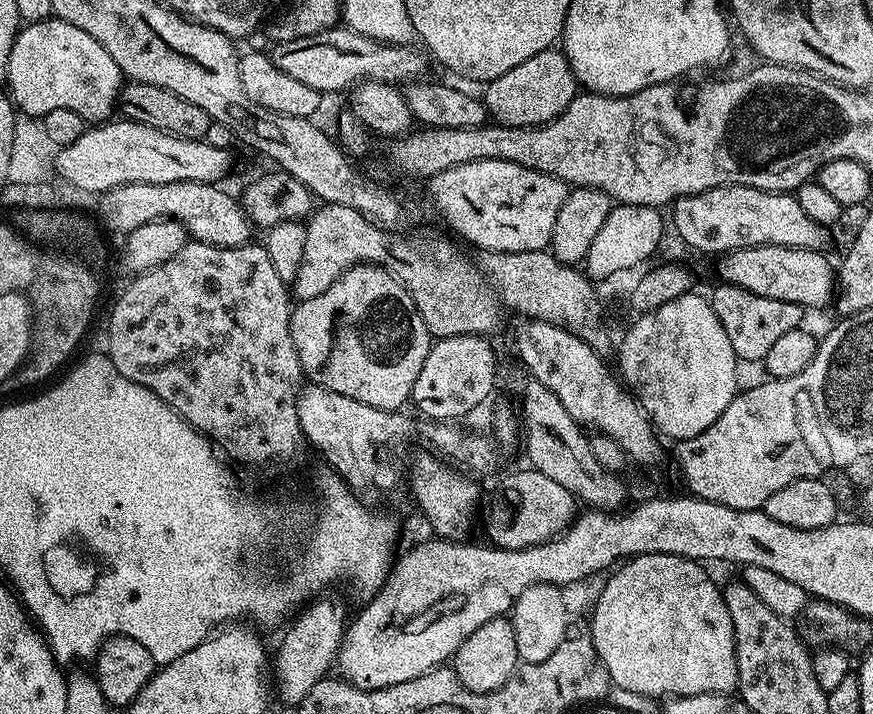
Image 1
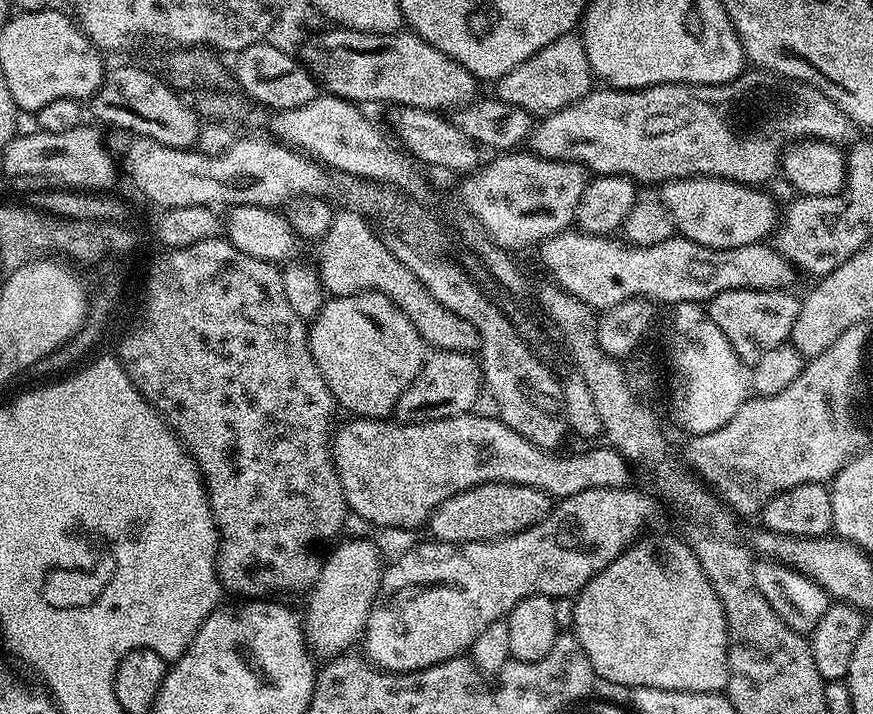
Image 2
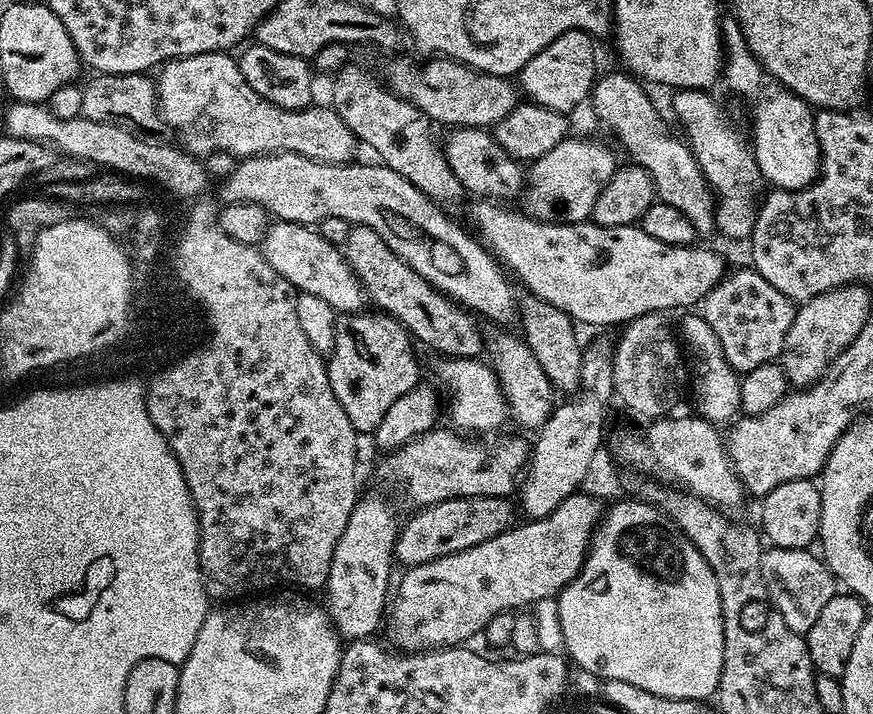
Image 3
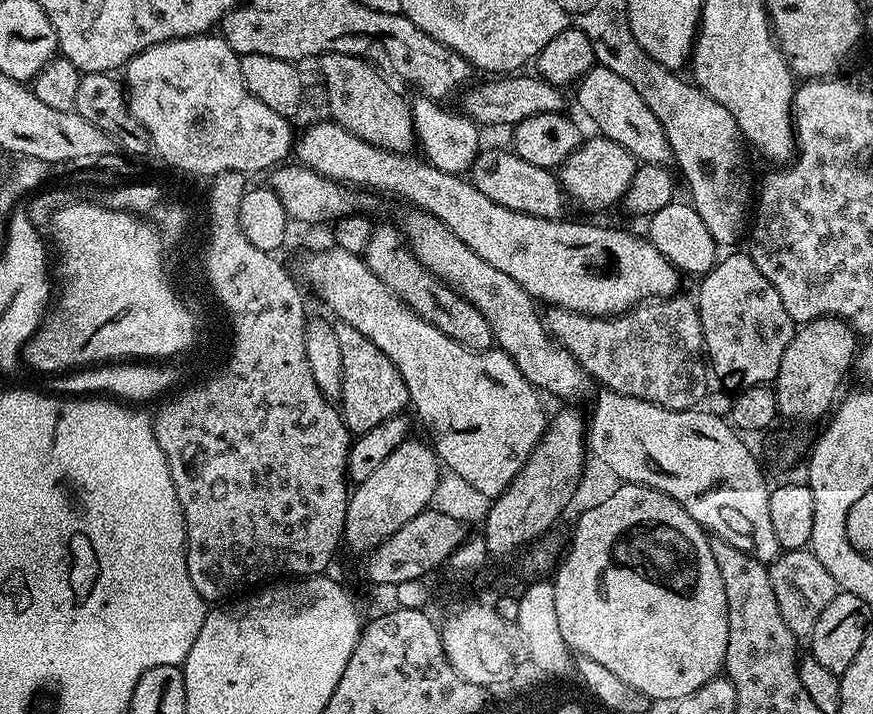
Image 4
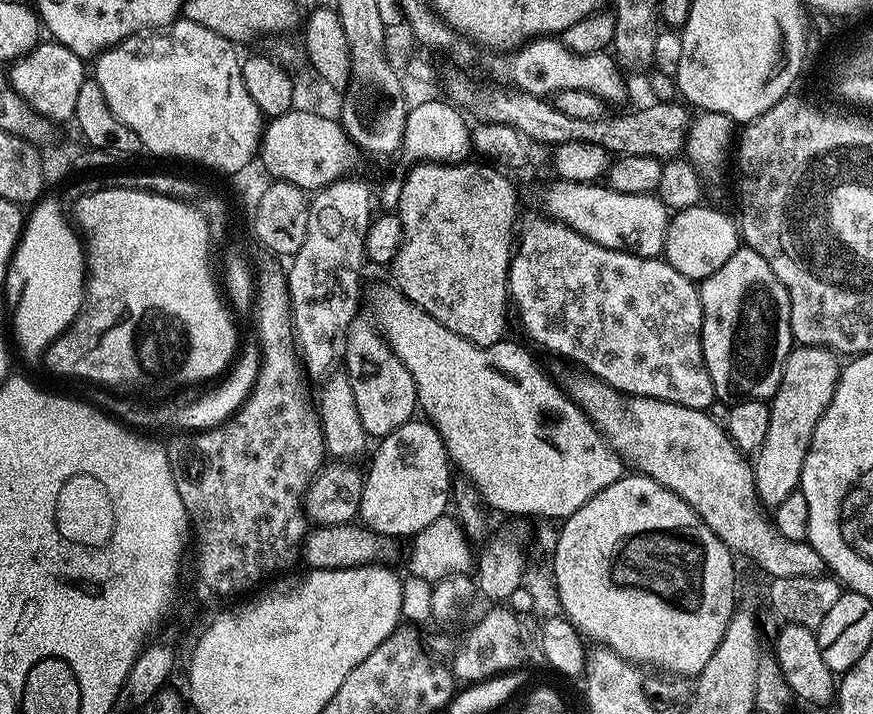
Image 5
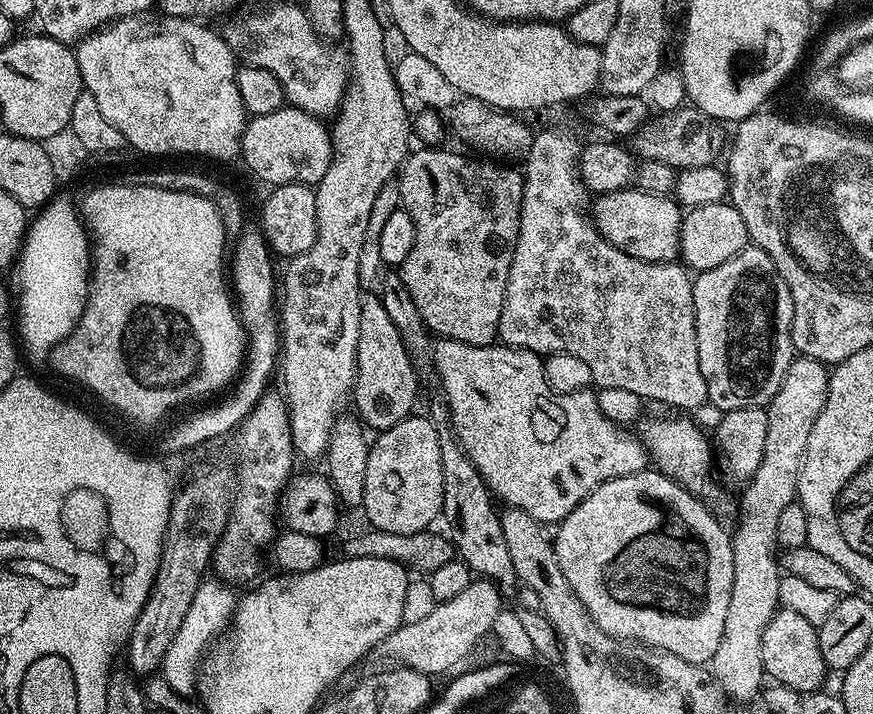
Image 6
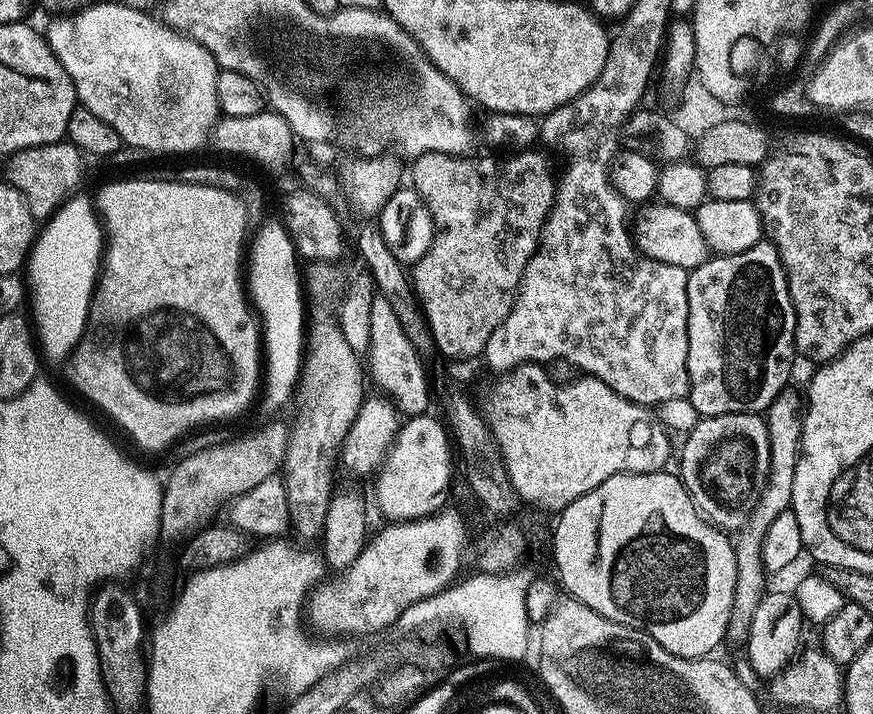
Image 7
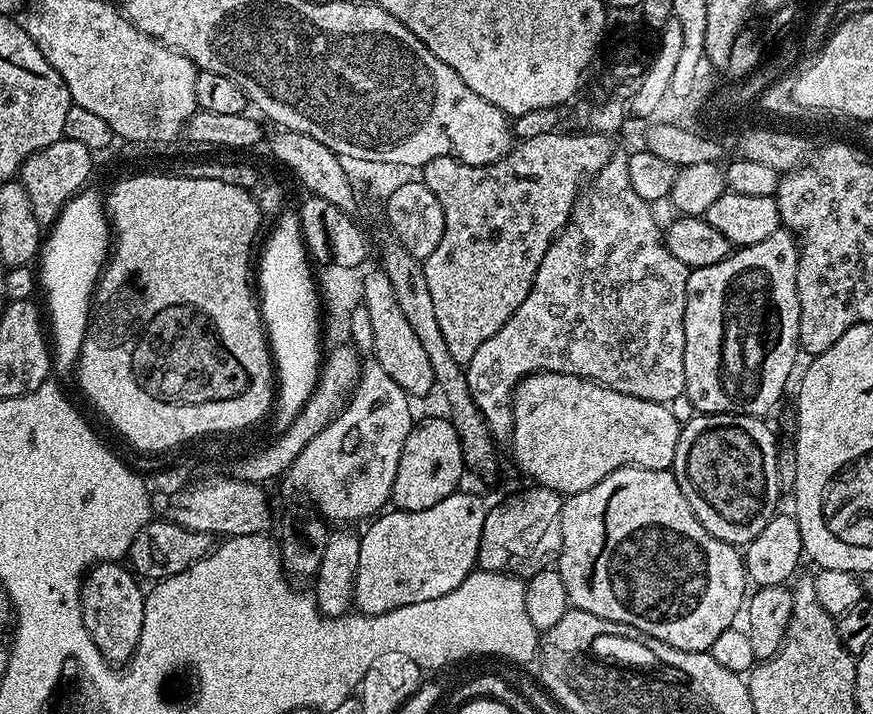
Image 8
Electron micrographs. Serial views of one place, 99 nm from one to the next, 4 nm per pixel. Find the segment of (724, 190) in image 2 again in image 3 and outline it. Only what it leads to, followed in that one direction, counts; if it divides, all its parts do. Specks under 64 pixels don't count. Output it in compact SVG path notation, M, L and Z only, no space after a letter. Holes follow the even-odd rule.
M619 71L608 72L605 76L603 73L592 85L590 105L593 114L616 135L617 142L628 151L627 159L650 174L659 203L674 206L674 210L686 214L697 237L713 235L716 232L718 201L698 162L692 157L692 149L683 139L668 132L659 110L648 97L649 89L637 77L627 71Z

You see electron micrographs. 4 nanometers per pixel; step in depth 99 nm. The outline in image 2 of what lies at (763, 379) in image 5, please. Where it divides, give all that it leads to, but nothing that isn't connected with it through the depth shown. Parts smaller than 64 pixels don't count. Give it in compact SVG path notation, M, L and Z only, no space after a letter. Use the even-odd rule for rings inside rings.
M745 288L726 290L707 301L706 307L708 316L714 318L714 326L718 326L718 330L722 330L722 334L726 334L726 342L730 342L730 346L734 346L734 354L738 354L738 358L743 360L745 365L751 366L758 362L758 358L762 358L762 354L774 350L774 346L789 343L800 309L800 300L792 297L792 294L788 290L746 290Z

